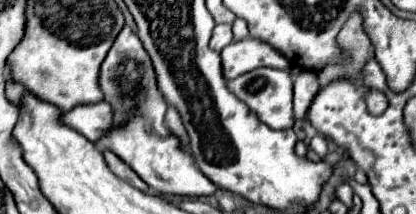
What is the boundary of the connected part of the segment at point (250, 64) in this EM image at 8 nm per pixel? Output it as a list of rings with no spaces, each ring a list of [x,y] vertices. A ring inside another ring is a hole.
[[[246,37],[240,41],[232,41],[228,47],[224,47],[222,67],[224,67],[224,77],[230,81],[236,75],[248,73],[258,67],[290,69],[290,63],[274,47],[268,47],[268,43]]]

